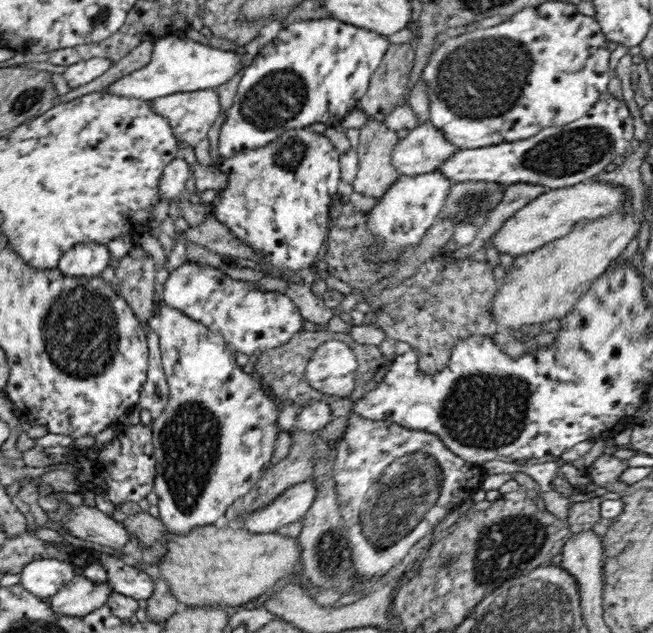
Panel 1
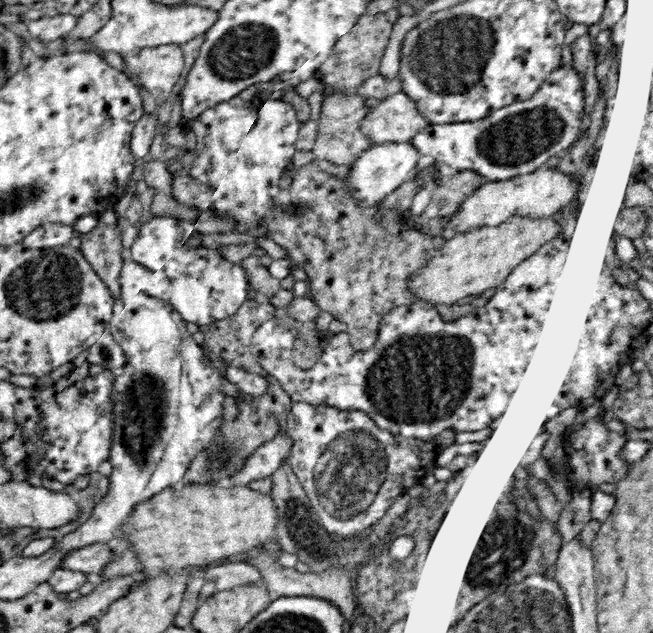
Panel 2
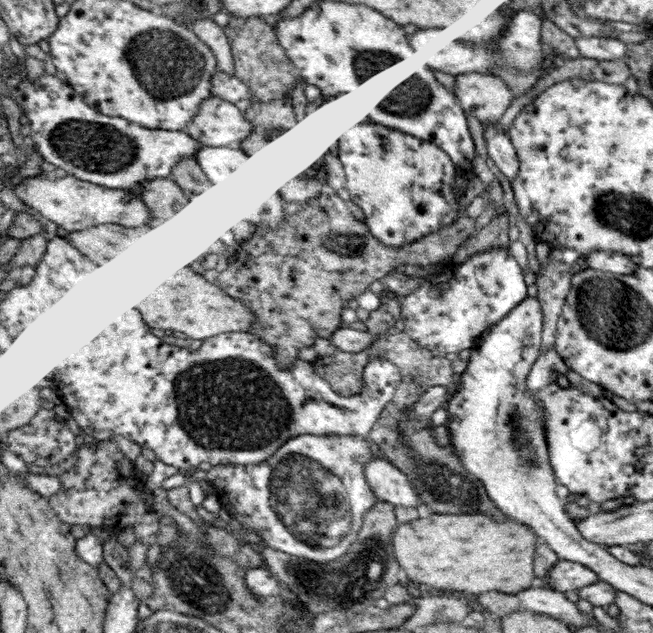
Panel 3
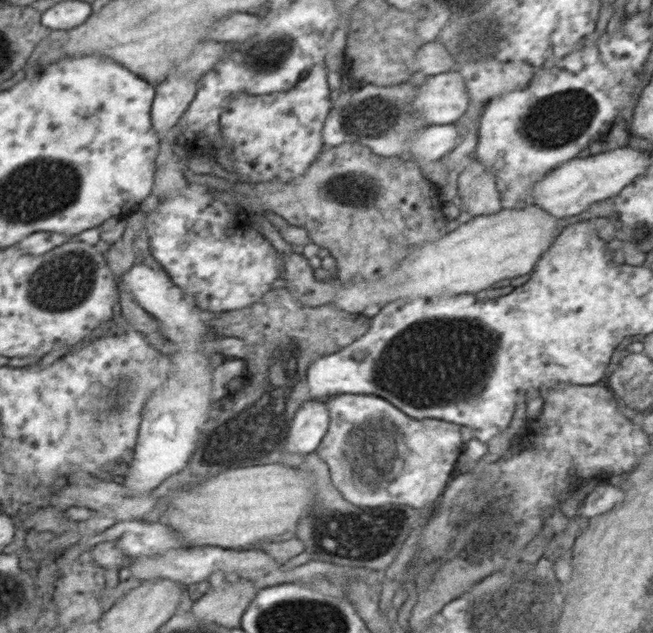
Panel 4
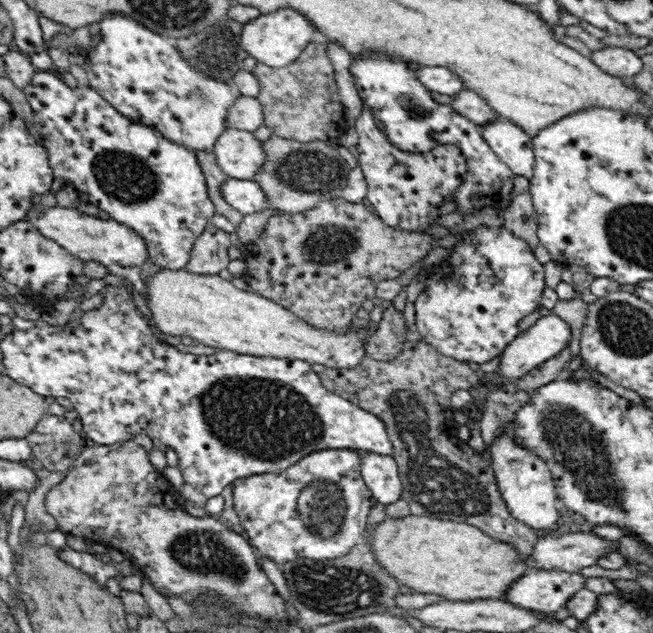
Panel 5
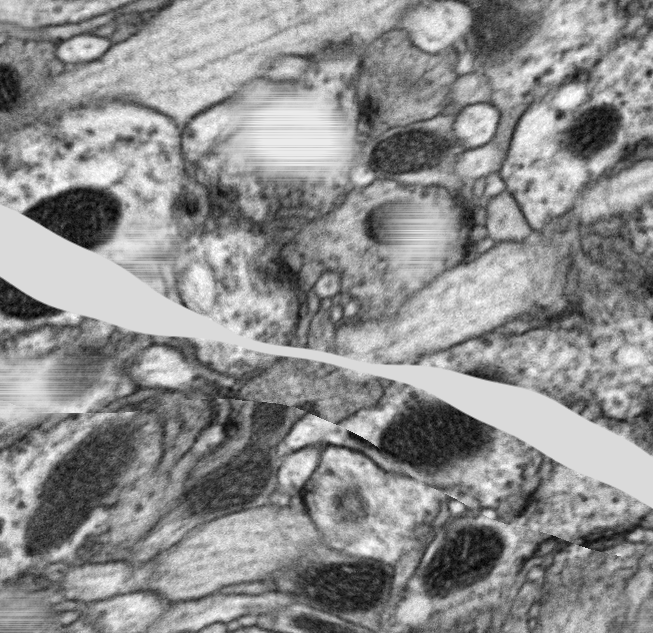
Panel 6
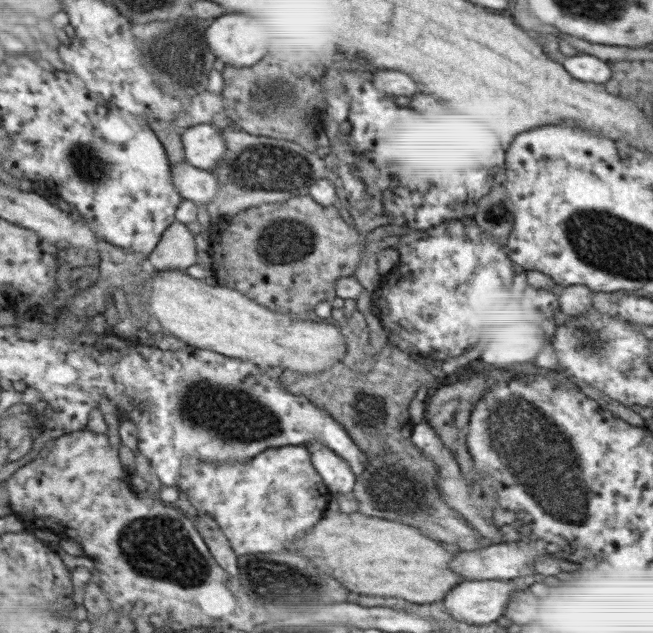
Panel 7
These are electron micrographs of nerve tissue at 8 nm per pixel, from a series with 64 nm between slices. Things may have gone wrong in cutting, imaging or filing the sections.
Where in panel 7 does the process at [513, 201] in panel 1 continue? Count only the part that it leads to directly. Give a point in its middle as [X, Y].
[176, 250]

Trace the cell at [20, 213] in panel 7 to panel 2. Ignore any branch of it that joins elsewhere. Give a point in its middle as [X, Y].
[539, 195]

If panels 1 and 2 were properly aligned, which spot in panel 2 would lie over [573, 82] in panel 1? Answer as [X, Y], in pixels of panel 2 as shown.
[530, 61]

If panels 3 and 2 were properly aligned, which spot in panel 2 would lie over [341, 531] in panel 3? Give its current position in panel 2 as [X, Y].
[325, 499]

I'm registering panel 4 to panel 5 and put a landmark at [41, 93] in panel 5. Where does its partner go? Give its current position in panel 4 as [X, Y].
[643, 32]

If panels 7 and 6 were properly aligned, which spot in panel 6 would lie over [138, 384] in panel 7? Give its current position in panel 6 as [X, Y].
[549, 371]

